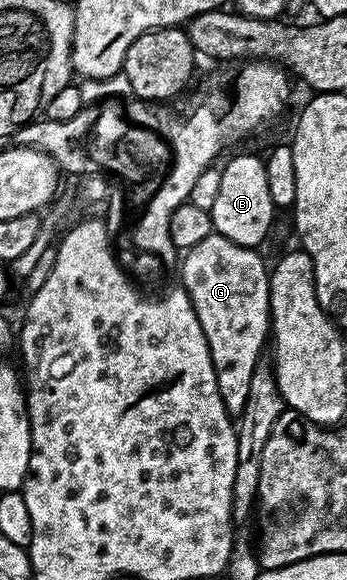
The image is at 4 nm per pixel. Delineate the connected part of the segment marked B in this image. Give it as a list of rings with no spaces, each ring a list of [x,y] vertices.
[[[238,154],[227,166],[223,165],[221,171],[220,192],[216,196],[216,204],[212,204],[210,209],[210,219],[214,221],[215,231],[241,246],[261,247],[276,213],[272,196],[268,196],[265,161],[254,154]]]

